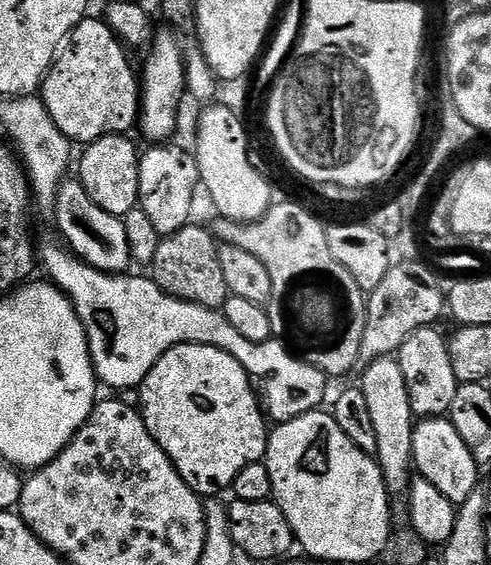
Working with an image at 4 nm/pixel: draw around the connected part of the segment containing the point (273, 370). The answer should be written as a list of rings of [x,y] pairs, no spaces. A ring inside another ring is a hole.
[[[59,243],[48,244],[38,252],[38,264],[49,281],[55,284],[74,306],[82,326],[86,330],[88,349],[92,355],[92,365],[96,371],[96,379],[101,385],[108,388],[120,388],[119,390],[136,390],[143,384],[146,374],[162,358],[162,354],[169,352],[179,344],[201,344],[202,346],[214,346],[230,358],[238,361],[249,377],[258,381],[259,391],[262,393],[262,408],[269,417],[273,416],[276,424],[285,424],[294,418],[298,418],[307,412],[317,411],[324,400],[324,383],[326,377],[319,368],[309,364],[307,359],[291,356],[288,353],[289,345],[283,344],[283,339],[273,338],[266,342],[250,342],[250,338],[242,338],[234,326],[224,317],[223,311],[218,308],[198,306],[194,302],[186,302],[166,294],[147,275],[132,276],[133,274],[113,274],[99,272],[94,266],[90,266],[79,256],[73,254],[67,247]]]

